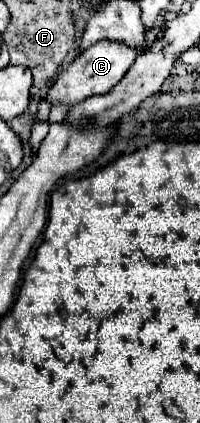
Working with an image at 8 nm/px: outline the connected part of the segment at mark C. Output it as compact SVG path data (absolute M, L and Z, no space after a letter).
M99 40L93 46L89 46L81 56L77 56L67 70L59 74L57 82L47 90L45 98L49 98L53 104L63 102L75 106L91 96L107 94L125 76L125 72L131 68L131 64L139 54L141 48L131 48L125 46L123 42L113 42L113 40Z

